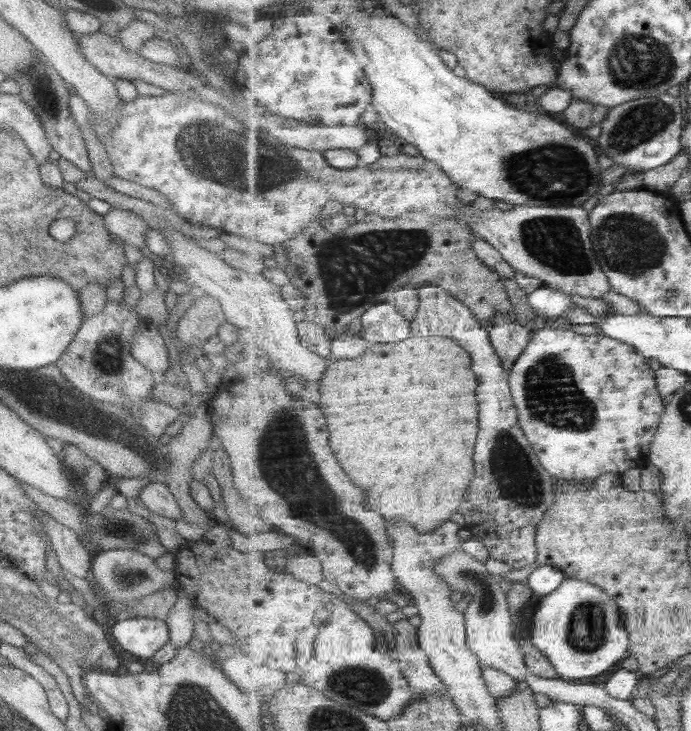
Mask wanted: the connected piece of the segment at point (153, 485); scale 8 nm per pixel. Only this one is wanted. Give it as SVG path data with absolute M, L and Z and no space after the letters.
M154 480L139 492L139 499L155 514L177 521L182 509L171 490L162 481Z

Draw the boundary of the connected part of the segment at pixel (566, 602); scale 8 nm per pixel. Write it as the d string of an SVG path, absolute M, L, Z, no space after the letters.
M567 577L556 592L540 597L532 624L535 645L550 657L561 679L600 676L630 655L632 637L622 607L604 588L585 580Z

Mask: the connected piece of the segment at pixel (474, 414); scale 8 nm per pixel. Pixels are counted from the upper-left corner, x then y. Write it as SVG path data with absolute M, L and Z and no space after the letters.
M413 335L399 343L373 344L354 360L332 359L320 382L321 405L332 428L336 456L345 472L367 492L371 509L390 521L404 519L421 533L436 531L459 512L477 476L475 454L481 433L478 380L471 352L446 336Z

